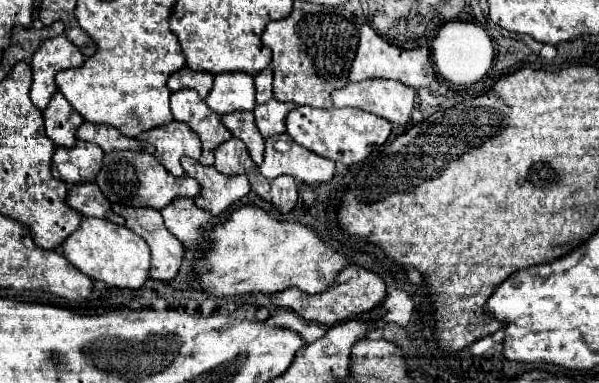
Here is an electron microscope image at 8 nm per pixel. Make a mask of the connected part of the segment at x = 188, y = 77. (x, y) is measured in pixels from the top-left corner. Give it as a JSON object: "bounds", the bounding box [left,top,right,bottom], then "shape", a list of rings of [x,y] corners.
{"bounds":[167,67,213,99],"shape":[[[189,67],[179,69],[177,73],[173,73],[167,81],[167,87],[171,93],[179,91],[179,89],[195,89],[201,99],[207,97],[207,91],[213,85],[213,75],[211,73],[203,73],[203,71],[191,71]]]}

